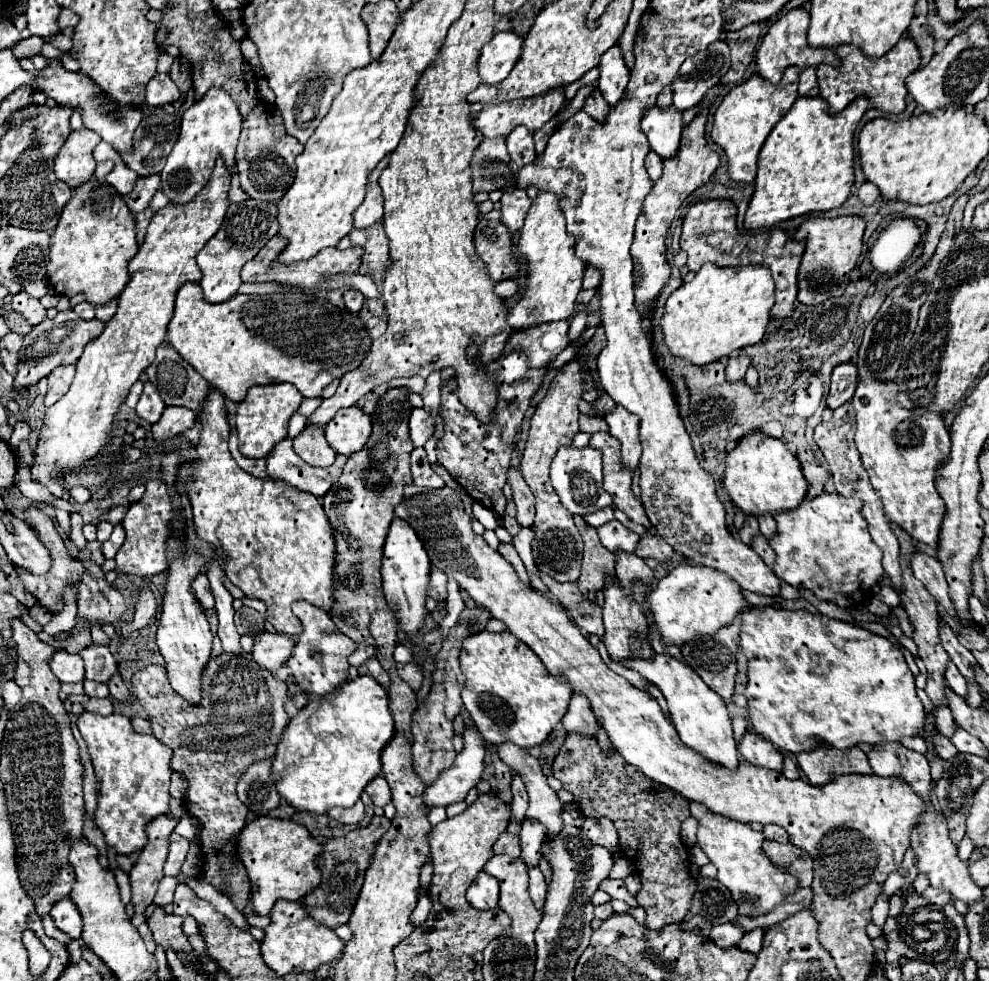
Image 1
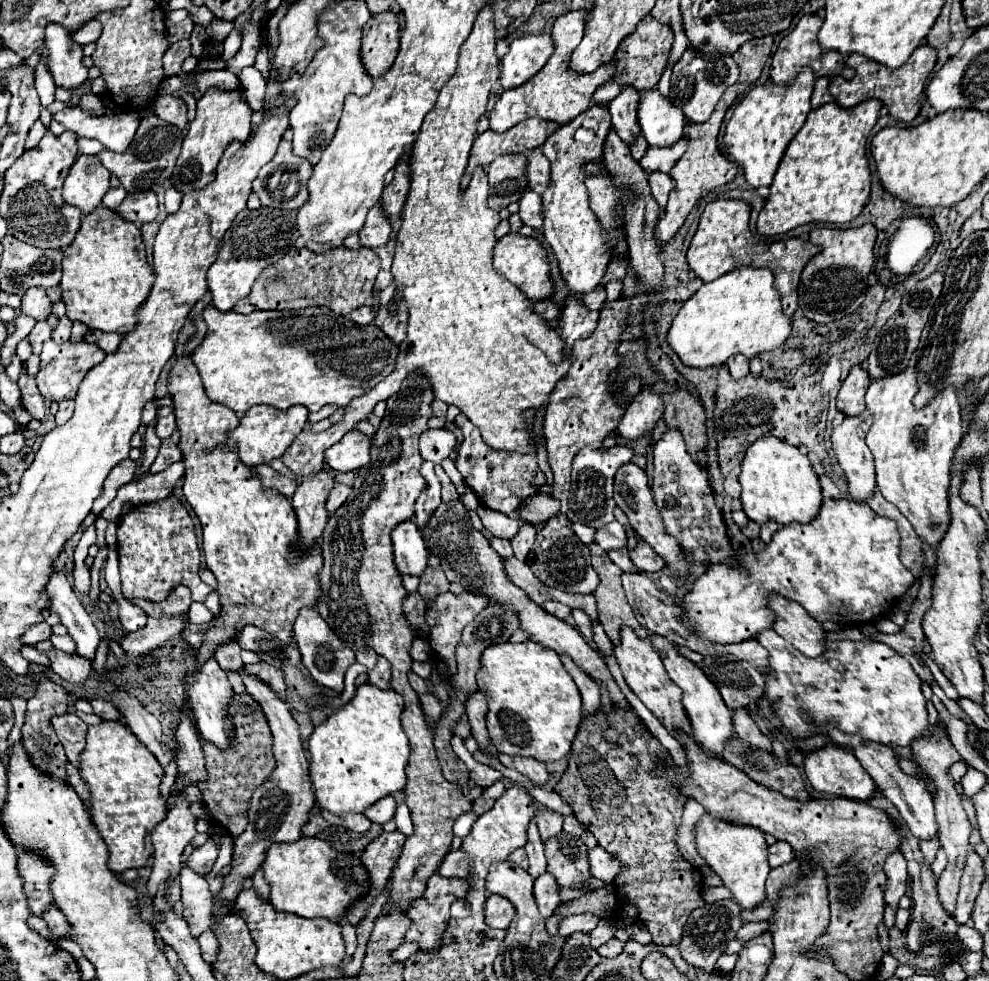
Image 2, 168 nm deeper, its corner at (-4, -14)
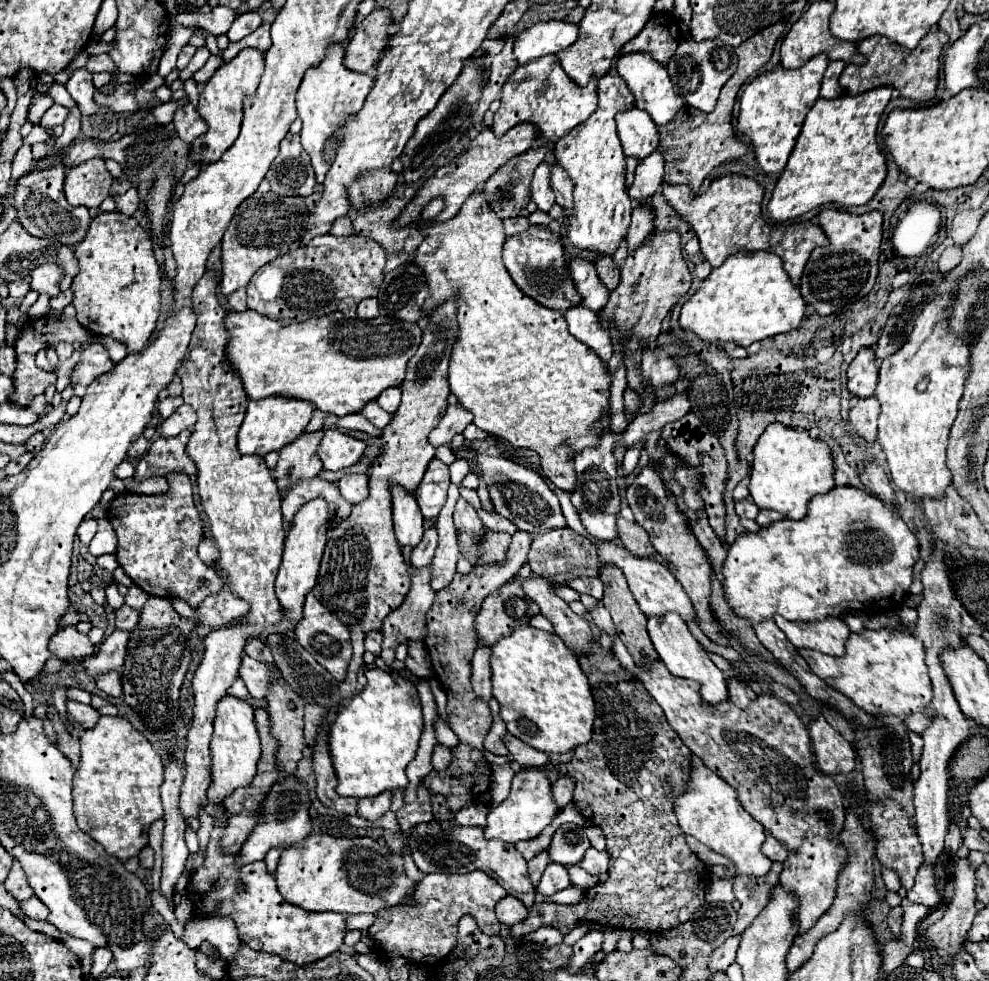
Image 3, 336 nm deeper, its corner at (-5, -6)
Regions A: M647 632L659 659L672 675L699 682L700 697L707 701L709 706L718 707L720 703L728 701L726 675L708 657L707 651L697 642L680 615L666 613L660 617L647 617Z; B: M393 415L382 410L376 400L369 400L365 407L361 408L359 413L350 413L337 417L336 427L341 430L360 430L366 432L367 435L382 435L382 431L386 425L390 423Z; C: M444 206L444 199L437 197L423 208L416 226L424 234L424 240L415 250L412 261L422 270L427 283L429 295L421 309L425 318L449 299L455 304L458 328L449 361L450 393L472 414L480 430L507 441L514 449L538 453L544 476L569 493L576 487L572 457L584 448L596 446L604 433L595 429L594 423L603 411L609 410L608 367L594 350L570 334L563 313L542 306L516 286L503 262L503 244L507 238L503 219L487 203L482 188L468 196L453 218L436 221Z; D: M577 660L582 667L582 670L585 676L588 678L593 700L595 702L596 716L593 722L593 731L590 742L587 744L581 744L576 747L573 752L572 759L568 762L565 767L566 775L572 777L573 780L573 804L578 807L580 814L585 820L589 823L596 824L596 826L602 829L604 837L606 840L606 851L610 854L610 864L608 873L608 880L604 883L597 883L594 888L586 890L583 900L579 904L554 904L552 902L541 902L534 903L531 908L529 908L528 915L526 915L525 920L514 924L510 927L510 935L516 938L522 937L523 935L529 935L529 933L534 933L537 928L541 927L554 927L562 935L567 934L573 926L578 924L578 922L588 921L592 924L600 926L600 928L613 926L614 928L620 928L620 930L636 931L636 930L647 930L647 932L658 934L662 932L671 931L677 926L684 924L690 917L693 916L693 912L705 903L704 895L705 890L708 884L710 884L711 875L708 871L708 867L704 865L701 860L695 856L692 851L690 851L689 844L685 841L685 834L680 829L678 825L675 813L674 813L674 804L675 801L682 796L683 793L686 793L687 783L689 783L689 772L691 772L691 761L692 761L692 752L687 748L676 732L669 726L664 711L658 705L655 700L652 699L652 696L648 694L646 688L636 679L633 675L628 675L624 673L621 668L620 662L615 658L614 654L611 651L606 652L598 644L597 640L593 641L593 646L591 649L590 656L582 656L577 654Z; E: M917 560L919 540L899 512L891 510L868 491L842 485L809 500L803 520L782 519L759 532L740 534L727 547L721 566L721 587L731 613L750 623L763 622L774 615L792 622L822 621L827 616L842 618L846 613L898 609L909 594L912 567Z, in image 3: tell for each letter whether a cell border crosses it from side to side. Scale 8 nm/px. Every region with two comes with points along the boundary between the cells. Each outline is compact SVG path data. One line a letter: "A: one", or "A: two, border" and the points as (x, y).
A: one
B: two, border (359, 412), (375, 427), (382, 429)
C: one
D: one
E: one

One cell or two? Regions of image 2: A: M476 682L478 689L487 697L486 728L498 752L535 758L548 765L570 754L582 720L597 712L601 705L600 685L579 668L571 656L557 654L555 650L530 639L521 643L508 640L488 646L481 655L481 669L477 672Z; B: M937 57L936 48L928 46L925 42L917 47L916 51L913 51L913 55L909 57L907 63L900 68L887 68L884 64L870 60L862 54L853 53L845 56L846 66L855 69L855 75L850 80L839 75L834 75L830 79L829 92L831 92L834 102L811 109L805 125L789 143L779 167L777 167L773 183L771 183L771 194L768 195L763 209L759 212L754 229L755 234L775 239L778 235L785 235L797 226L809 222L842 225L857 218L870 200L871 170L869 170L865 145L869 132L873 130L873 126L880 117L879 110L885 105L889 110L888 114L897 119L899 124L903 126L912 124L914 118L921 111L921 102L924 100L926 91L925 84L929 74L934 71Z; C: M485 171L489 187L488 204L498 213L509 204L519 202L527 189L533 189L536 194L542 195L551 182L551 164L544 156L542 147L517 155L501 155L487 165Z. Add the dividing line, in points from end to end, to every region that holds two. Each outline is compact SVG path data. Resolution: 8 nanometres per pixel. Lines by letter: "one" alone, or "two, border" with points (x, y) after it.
A: two, border (560, 654), (560, 661), (580, 694), (584, 716)
B: two, border (834, 102), (843, 107), (850, 107), (864, 99), (876, 98), (884, 104)
C: two, border (526, 153), (527, 167), (525, 173), (528, 188)

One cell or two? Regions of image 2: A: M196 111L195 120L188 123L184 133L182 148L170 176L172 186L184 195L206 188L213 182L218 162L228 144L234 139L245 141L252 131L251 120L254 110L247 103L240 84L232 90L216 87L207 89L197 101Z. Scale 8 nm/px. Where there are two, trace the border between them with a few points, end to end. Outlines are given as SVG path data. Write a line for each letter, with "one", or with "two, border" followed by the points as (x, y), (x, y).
A: one

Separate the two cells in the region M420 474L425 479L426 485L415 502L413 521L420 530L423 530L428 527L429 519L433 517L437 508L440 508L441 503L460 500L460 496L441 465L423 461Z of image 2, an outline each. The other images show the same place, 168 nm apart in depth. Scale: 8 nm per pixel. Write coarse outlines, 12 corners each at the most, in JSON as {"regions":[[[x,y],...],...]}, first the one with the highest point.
{"regions":[[[423,461],[425,489],[415,502],[413,521],[420,530],[442,503],[436,465]],[[441,465],[435,473],[442,485],[442,503],[460,500],[453,482]]]}

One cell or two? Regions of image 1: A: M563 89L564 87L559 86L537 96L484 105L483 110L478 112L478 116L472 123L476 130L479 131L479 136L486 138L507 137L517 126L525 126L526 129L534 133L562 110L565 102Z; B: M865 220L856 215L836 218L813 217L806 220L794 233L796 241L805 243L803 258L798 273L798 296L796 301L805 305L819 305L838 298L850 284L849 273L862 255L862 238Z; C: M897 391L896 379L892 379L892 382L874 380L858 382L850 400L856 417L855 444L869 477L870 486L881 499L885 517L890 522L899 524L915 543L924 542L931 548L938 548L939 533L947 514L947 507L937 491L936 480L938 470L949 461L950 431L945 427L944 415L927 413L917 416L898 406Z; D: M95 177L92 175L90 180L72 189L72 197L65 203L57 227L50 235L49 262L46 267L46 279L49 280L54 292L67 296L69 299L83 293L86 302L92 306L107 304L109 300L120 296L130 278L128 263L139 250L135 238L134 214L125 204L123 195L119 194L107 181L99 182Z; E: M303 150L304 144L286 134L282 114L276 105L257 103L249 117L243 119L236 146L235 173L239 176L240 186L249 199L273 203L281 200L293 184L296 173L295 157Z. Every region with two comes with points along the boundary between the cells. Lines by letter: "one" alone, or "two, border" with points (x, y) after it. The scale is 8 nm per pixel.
A: one
B: one
C: one
D: one
E: one

